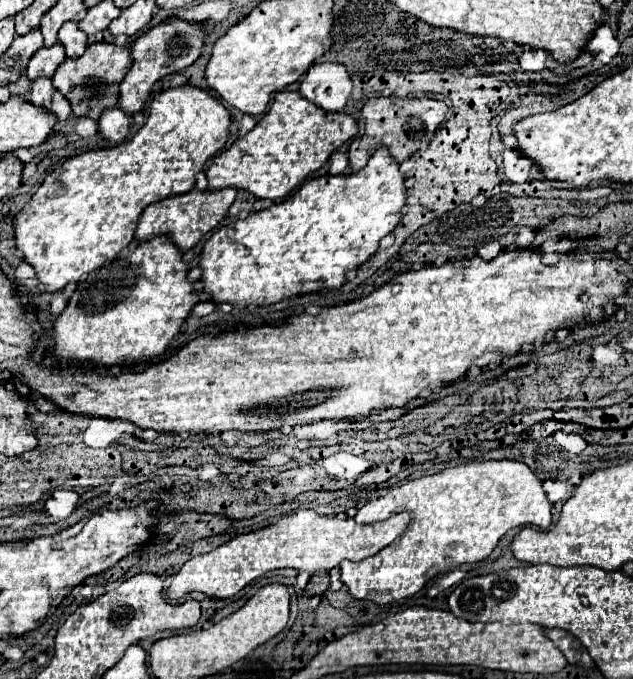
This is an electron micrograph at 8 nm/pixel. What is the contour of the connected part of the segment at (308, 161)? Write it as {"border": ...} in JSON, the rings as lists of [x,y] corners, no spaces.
{"border":[[[280,91],[274,96],[270,112],[230,148],[214,156],[206,170],[208,190],[238,188],[260,200],[282,200],[292,194],[310,174],[314,174],[344,142],[358,134],[354,118],[342,112],[326,112],[302,98],[298,92]]]}

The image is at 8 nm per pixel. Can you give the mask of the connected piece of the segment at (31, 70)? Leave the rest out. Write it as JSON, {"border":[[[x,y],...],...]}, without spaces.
{"border":[[[56,42],[50,48],[42,46],[30,58],[26,74],[28,74],[30,80],[34,80],[38,76],[48,76],[50,78],[54,74],[54,70],[60,66],[60,62],[64,62],[64,58],[66,58],[66,52],[64,52],[64,46],[60,46],[60,42]]]}

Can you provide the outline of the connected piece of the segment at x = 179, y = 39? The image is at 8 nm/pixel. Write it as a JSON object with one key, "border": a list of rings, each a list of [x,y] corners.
{"border":[[[172,18],[168,22],[160,22],[160,24],[152,26],[148,32],[144,32],[140,38],[136,38],[130,46],[132,58],[134,58],[130,74],[126,74],[126,78],[120,84],[120,108],[126,114],[140,112],[144,102],[150,96],[154,82],[158,82],[160,78],[164,78],[168,74],[174,74],[174,72],[180,72],[180,70],[192,66],[200,58],[206,36],[208,34],[200,22]]]}

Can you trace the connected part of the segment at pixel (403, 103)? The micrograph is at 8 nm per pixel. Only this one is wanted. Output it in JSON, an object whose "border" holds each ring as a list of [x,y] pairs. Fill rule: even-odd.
{"border":[[[370,98],[364,108],[360,110],[360,114],[364,116],[364,134],[356,140],[352,140],[350,148],[348,148],[348,160],[350,160],[350,170],[358,172],[360,168],[366,166],[368,158],[374,154],[374,150],[378,148],[388,148],[392,158],[402,164],[406,158],[410,158],[416,150],[420,150],[422,140],[430,140],[436,132],[436,128],[440,126],[440,122],[444,120],[448,108],[444,102],[440,100],[430,100],[430,98],[422,98],[422,100],[408,100],[408,98]]]}

